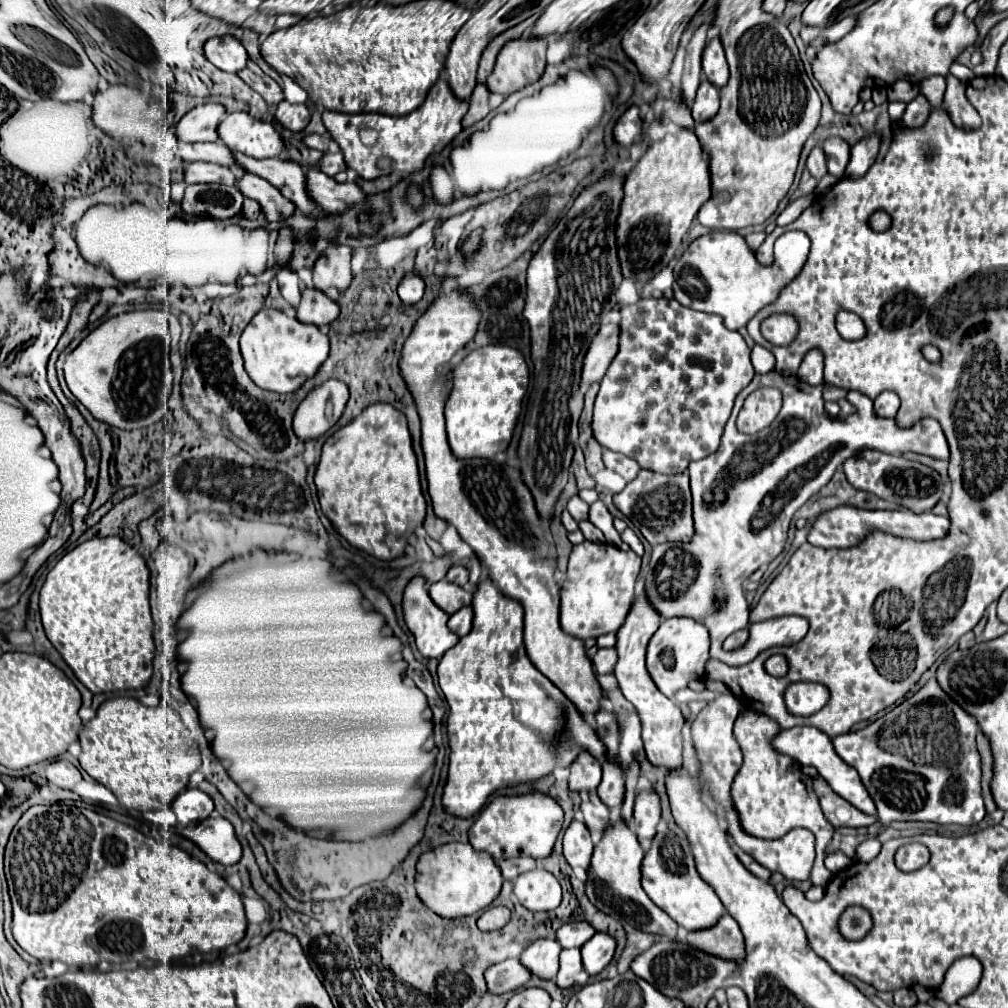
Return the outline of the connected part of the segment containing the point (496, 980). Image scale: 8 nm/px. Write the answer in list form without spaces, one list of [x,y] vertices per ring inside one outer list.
[[[508,959],[488,967],[484,977],[486,977],[488,993],[500,995],[500,993],[520,989],[530,979],[530,973],[526,973],[526,969],[518,959]]]

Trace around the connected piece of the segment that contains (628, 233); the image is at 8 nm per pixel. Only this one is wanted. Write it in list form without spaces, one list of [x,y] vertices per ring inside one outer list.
[[[692,129],[668,133],[650,145],[624,183],[618,219],[618,251],[622,275],[650,281],[670,263],[698,209],[710,199],[710,161]]]

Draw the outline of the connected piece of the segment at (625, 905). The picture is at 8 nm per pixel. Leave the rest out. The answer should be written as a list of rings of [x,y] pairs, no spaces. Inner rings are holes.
[[[620,819],[612,821],[612,827],[606,831],[606,835],[600,837],[598,845],[594,847],[588,883],[586,883],[586,895],[600,911],[614,917],[624,915],[632,927],[644,933],[670,937],[676,941],[678,923],[672,921],[662,909],[658,909],[642,889],[642,871],[640,871],[642,859],[644,859],[644,851],[638,845],[638,839],[634,837],[634,833],[628,829],[628,825]]]

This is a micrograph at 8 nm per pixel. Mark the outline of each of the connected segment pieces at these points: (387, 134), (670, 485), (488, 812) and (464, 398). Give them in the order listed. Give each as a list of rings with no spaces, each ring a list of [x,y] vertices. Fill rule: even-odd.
[[[440,77],[428,91],[426,101],[404,117],[390,117],[378,113],[336,113],[324,111],[322,119],[326,129],[330,131],[332,139],[340,145],[344,159],[350,169],[354,169],[364,179],[376,179],[390,171],[400,171],[402,175],[410,175],[412,171],[422,169],[428,155],[442,151],[460,131],[462,131],[462,117],[470,107],[468,99],[454,97],[448,81]],[[388,157],[392,165],[388,169],[378,167],[378,159]]]
[[[640,471],[638,477],[626,485],[626,489],[614,495],[614,505],[640,529],[650,545],[666,541],[688,541],[694,535],[692,527],[692,499],[688,487],[688,475],[656,475],[650,471]]]
[[[534,791],[526,795],[498,795],[476,817],[468,829],[470,845],[476,851],[490,853],[496,861],[510,857],[544,859],[550,855],[554,841],[562,829],[564,811],[560,803],[546,793]]]
[[[486,345],[464,357],[450,377],[450,393],[446,399],[446,433],[448,443],[456,459],[492,459],[496,453],[506,451],[518,415],[522,411],[522,399],[528,391],[528,365],[518,349],[506,345]]]

